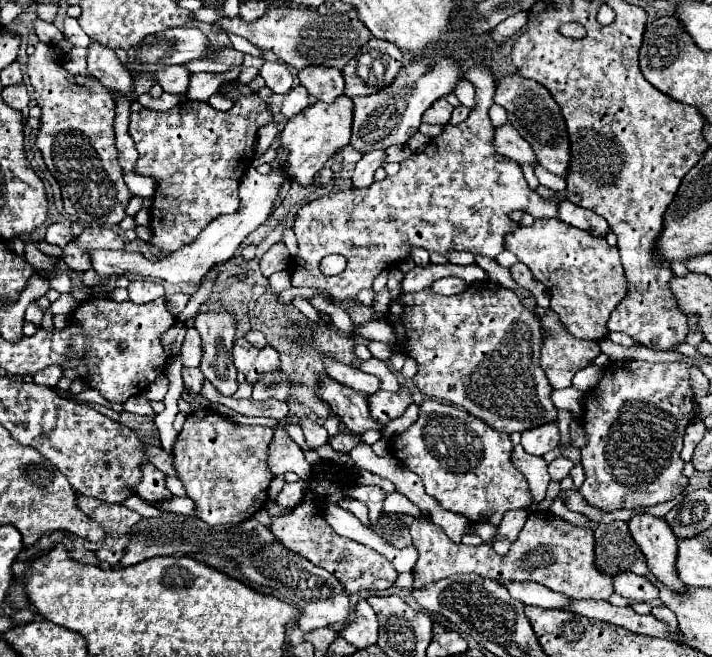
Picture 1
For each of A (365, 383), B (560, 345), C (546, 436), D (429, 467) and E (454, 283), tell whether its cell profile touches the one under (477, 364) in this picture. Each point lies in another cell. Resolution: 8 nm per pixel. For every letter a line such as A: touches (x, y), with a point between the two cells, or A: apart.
A: apart
B: touches (540, 356)
C: touches (538, 426)
D: touches (470, 414)
E: touches (448, 295)

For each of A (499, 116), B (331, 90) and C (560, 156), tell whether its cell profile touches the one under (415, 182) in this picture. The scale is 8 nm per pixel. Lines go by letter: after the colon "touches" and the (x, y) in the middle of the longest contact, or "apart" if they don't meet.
A: touches (488, 115)
B: apart
C: touches (494, 94)

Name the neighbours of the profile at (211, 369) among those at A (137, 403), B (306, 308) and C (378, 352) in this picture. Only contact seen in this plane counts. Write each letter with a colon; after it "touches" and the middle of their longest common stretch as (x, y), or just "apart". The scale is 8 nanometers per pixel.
A: apart
B: apart
C: apart

